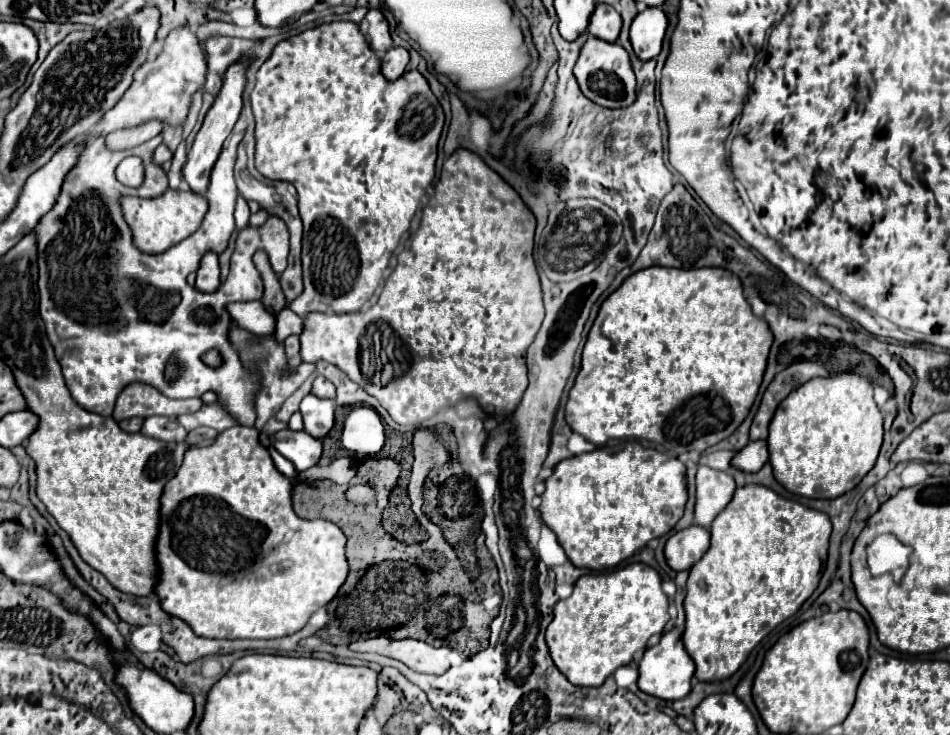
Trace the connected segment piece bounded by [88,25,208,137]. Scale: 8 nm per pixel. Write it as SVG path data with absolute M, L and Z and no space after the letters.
M184 25L176 27L164 43L162 53L146 61L136 73L130 89L122 95L122 99L92 127L88 137L104 137L108 131L136 127L146 123L146 119L160 119L164 125L182 125L188 117L188 109L192 105L192 95L200 91L206 83L208 57L204 57L204 47L198 41L196 33Z

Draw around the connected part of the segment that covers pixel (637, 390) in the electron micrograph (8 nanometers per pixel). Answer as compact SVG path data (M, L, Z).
M658 265L642 269L634 275L630 275L602 303L602 307L598 311L598 317L588 333L588 341L582 351L582 369L580 369L576 383L570 391L570 399L566 405L566 421L572 427L572 431L584 435L594 445L604 445L608 439L636 437L636 439L648 439L648 441L662 445L668 451L668 455L672 455L672 457L678 457L680 453L686 453L686 451L706 451L708 447L730 437L738 429L738 425L746 419L746 415L758 395L772 343L774 343L774 335L772 335L768 323L762 317L754 317L754 313L750 311L750 305L746 303L746 297L742 293L740 279L736 275L732 275L730 271L726 271L722 267L672 269L672 267L658 267Z

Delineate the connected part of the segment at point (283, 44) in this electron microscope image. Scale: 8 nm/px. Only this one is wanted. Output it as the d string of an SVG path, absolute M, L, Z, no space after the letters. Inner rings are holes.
M334 21L324 23L314 29L306 29L300 35L288 37L280 41L272 55L262 63L256 73L256 85L250 93L250 105L255 118L255 167L272 181L290 181L298 191L298 207L304 223L304 239L302 239L302 267L304 267L304 293L290 303L290 309L300 317L320 311L320 313L352 313L360 311L370 297L374 295L384 269L392 253L396 251L400 237L410 229L410 221L418 209L418 203L434 179L434 163L438 151L438 139L444 127L444 111L430 91L428 81L418 71L406 71L400 79L388 81L380 73L380 59L370 49L370 43L360 33L360 27L352 21Z

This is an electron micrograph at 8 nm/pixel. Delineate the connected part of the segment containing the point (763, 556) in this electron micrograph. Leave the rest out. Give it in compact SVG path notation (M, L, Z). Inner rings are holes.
M764 485L738 487L726 509L714 519L710 533L712 545L706 555L692 565L686 583L686 631L682 643L696 665L698 681L724 681L734 675L750 651L784 619L794 615L816 591L820 571L828 555L832 525L828 515L784 499Z

